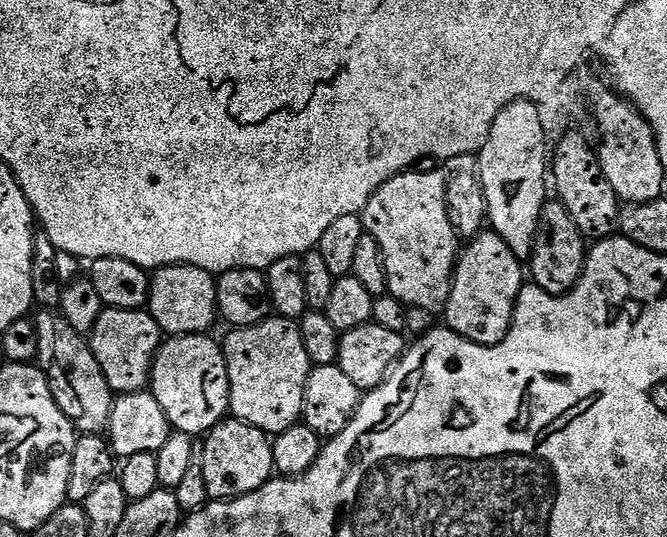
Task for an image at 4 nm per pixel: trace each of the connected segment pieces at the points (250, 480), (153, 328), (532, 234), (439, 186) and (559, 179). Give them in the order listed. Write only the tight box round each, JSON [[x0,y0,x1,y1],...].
[[202,418,276,500],[90,308,162,393],[478,120,550,262],[362,171,458,309],[550,137,622,220]]

